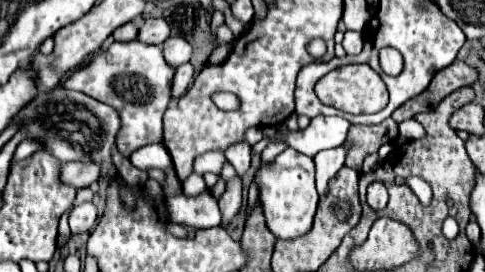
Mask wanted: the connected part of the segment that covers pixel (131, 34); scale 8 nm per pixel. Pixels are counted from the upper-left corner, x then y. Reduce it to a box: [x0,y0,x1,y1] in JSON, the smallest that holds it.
[113,22,139,42]

